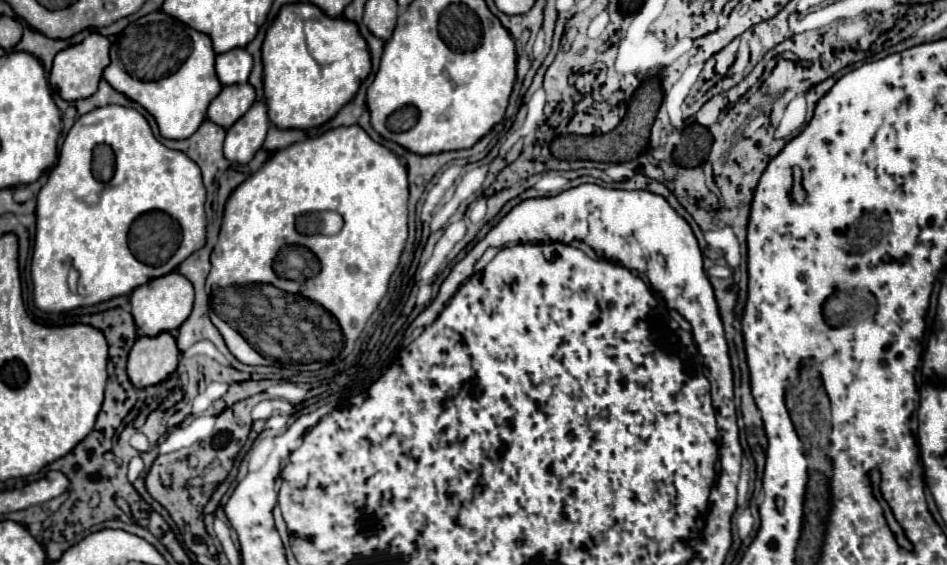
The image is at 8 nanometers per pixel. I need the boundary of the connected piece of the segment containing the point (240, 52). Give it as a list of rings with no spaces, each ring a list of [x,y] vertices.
[[[245,48],[229,50],[229,54],[219,54],[215,60],[217,78],[221,78],[223,86],[247,82],[251,68],[253,68],[253,58]]]

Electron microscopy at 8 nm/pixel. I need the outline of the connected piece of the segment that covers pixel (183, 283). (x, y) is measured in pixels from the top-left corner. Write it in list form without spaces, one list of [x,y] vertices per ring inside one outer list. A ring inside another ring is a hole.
[[[171,272],[163,278],[155,278],[153,282],[147,282],[145,286],[139,286],[129,296],[131,300],[131,314],[133,320],[143,336],[157,336],[161,332],[173,332],[189,318],[193,310],[193,284],[181,276],[179,272]]]

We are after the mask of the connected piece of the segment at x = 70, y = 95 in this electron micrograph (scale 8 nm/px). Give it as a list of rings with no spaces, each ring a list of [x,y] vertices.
[[[89,34],[83,42],[69,46],[65,50],[61,50],[55,60],[53,60],[53,68],[49,74],[49,82],[53,88],[57,88],[59,96],[67,102],[75,102],[81,98],[89,98],[97,92],[97,84],[101,80],[101,74],[105,70],[105,66],[109,64],[109,40],[101,34]]]

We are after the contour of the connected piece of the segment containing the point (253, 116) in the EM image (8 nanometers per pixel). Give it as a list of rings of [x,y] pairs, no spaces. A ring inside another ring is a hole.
[[[255,102],[249,108],[249,112],[227,130],[223,146],[225,158],[229,158],[231,162],[247,164],[255,156],[255,152],[263,146],[267,128],[269,128],[267,106],[263,102]]]

